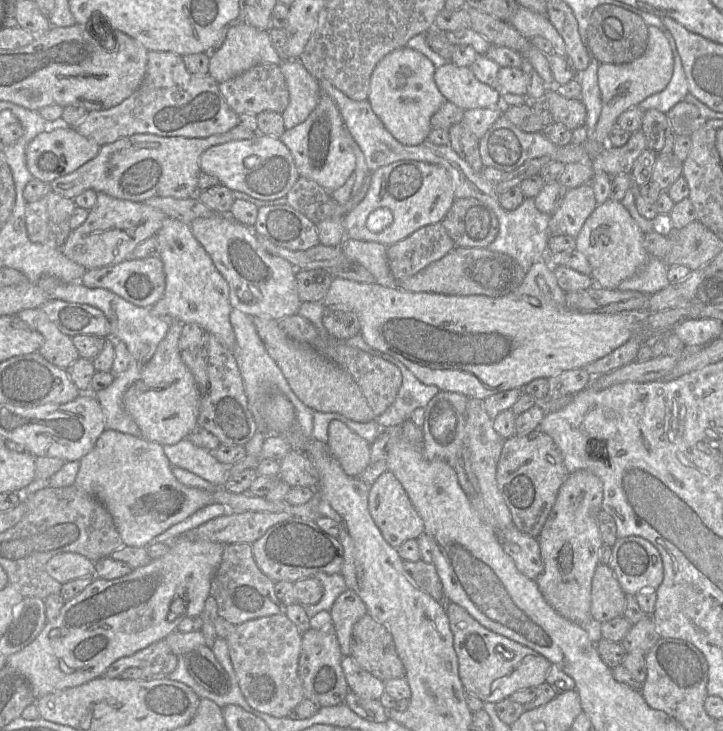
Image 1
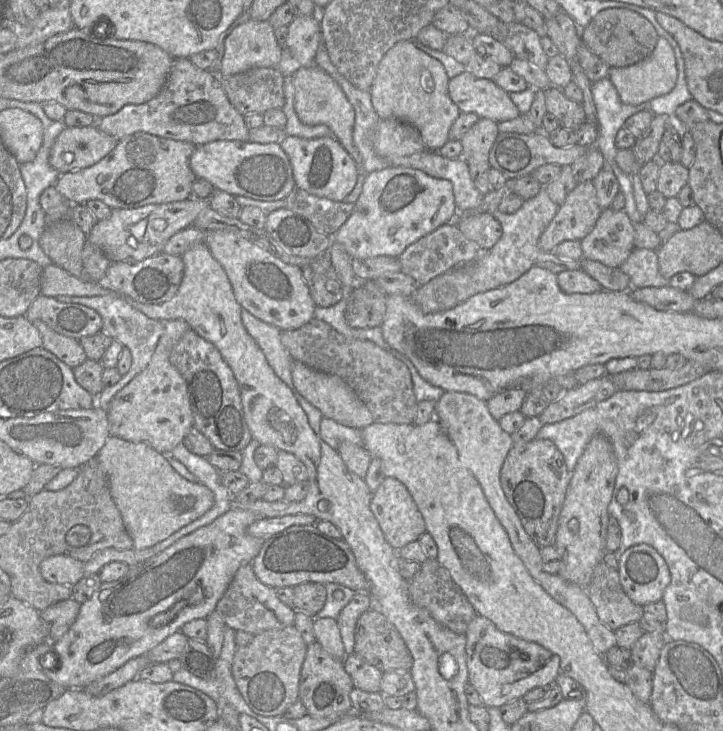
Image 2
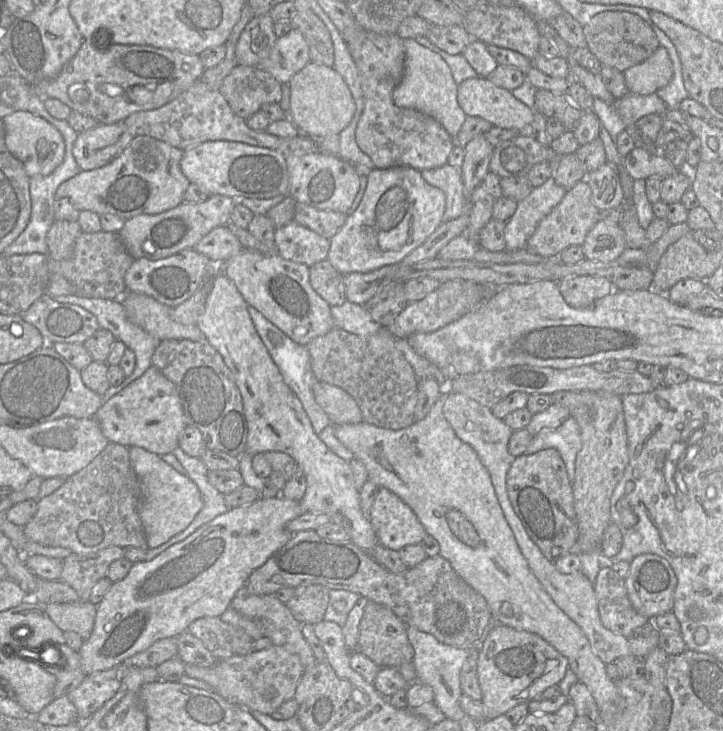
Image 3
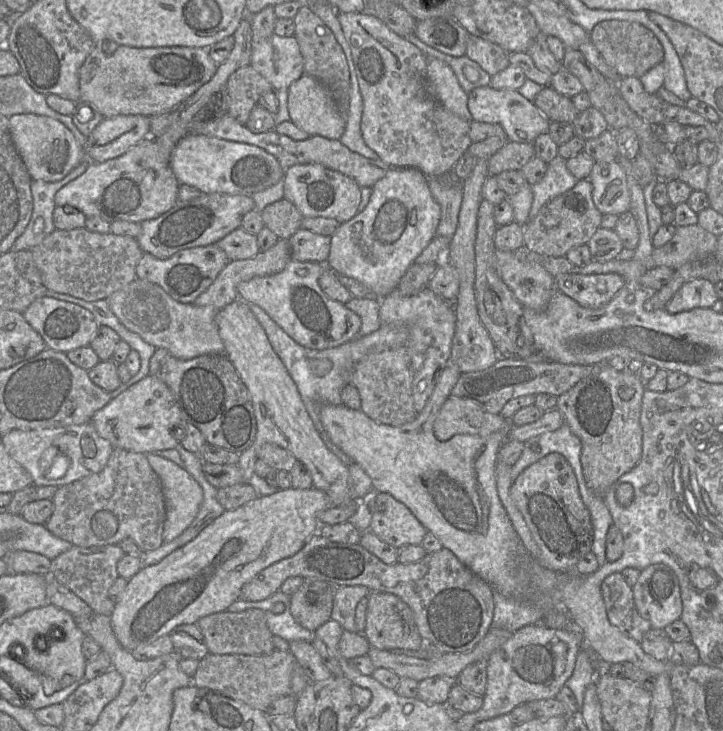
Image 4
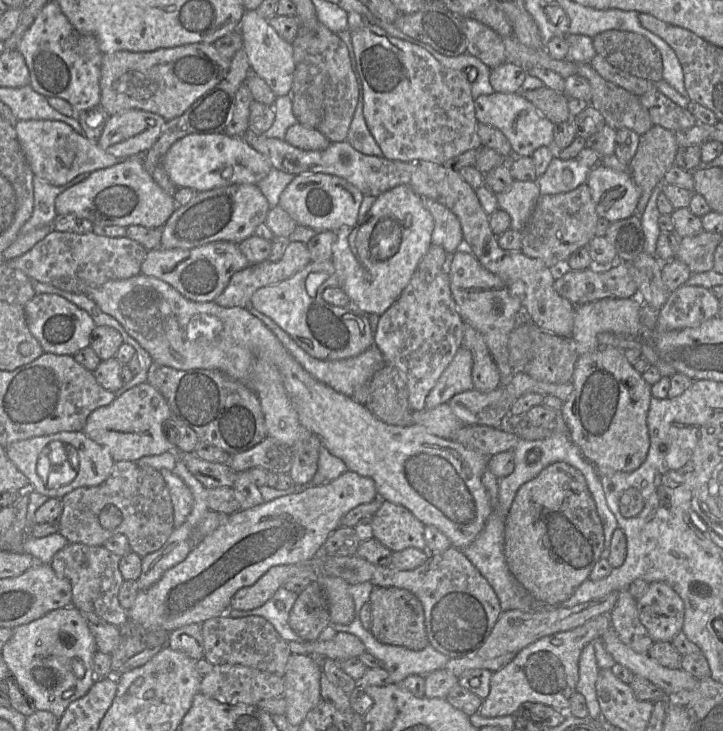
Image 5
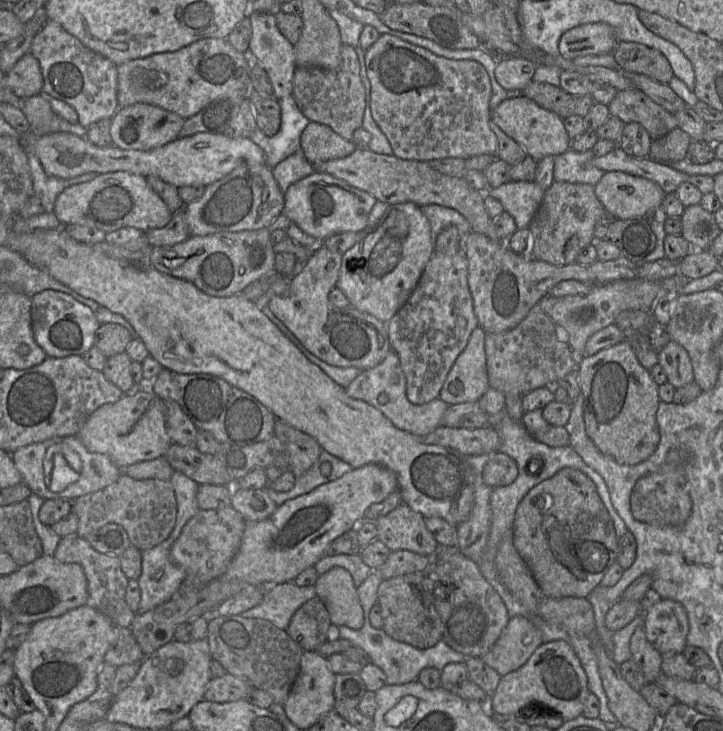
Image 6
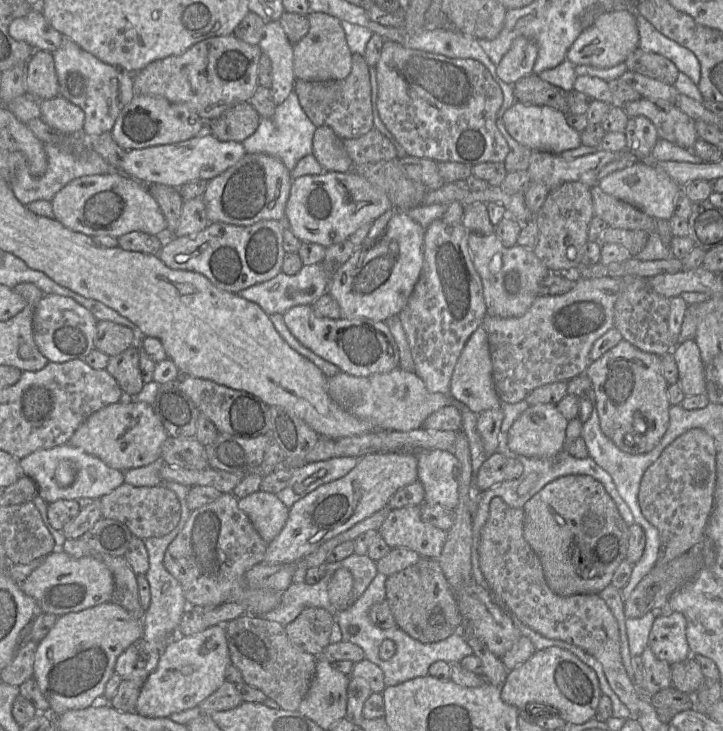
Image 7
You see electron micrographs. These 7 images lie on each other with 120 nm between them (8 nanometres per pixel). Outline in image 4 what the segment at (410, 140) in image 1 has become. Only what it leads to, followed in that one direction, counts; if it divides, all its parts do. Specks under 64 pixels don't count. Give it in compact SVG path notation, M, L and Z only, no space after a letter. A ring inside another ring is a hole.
M427 57L427 93L452 113L467 121L473 120L468 109L468 94L449 65L434 57Z

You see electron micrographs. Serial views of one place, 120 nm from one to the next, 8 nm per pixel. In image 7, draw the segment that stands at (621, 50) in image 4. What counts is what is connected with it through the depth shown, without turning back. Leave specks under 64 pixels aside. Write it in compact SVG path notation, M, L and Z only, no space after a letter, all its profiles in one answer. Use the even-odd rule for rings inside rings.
M639 47L628 55L624 63L627 70L668 85L674 85L679 75L679 70L671 60L654 52L646 52Z

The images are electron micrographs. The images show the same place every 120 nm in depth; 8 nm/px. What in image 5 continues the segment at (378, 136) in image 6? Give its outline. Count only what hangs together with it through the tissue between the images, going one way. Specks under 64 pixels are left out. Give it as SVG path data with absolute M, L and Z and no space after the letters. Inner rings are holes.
M345 30L337 33L338 37L346 44L349 57L351 61L351 67L355 74L355 78L358 85L359 97L358 103L355 109L355 113L352 122L349 127L346 140L359 152L365 155L382 157L383 153L373 135L370 133L365 117L363 114L364 108L364 88L360 72L357 67L357 62L354 54L354 49L351 40L351 31Z

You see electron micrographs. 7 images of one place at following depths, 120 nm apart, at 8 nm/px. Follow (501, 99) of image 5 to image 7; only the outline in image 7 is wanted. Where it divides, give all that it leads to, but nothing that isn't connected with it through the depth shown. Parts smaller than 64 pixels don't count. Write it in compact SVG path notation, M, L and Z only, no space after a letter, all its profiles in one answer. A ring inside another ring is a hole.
M516 101L503 115L503 123L509 134L520 144L532 151L545 151L561 154L564 151L581 146L580 132L573 129L566 120L566 114L547 106L532 106Z

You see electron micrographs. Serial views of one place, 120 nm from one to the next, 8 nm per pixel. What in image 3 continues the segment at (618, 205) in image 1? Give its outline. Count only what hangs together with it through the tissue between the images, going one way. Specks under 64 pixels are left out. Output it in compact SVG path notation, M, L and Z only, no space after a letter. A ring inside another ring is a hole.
M599 220L582 244L586 259L610 262L617 260L627 248L625 234L619 224Z

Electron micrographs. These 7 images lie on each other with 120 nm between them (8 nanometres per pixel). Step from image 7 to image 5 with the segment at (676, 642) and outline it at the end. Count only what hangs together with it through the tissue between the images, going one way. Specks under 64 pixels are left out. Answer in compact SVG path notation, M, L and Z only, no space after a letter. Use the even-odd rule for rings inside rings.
M649 583L646 592L636 600L640 621L654 642L671 643L683 632L684 603L667 583Z

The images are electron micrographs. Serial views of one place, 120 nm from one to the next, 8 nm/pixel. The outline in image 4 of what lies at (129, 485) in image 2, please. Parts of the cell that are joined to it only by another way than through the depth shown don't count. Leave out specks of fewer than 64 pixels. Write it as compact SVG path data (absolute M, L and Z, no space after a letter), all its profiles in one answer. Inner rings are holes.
M146 454L149 464L159 476L166 501L163 542L182 534L198 514L203 491L193 477L174 462L157 454Z

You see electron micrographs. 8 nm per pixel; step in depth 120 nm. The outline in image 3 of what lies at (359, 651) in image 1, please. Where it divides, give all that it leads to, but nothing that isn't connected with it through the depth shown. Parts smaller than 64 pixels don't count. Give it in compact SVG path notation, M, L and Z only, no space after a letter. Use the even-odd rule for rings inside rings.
M369 600L360 622L358 650L380 668L397 668L413 661L415 651L408 639L407 625L390 608Z

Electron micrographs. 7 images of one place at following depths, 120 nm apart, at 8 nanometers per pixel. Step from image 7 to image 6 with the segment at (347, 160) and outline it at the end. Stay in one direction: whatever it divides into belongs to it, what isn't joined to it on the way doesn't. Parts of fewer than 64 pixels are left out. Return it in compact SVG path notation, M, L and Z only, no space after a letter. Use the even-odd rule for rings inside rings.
M310 121L300 138L301 150L313 165L344 158L355 151L356 144L345 140L329 126Z

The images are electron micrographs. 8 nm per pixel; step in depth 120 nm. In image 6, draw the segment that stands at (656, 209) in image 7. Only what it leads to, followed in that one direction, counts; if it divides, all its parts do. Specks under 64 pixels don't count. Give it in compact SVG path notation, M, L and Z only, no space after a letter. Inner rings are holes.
M621 171L606 172L594 192L606 214L620 220L650 217L666 194L657 183Z

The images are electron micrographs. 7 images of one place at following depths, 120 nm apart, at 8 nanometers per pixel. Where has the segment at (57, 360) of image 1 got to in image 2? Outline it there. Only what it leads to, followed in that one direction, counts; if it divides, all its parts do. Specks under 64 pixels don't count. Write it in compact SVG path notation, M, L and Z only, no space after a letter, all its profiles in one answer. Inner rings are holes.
M33 321L42 337L42 347L54 354L67 366L74 369L87 360L79 341L61 335L42 321Z

